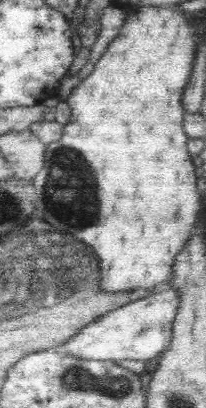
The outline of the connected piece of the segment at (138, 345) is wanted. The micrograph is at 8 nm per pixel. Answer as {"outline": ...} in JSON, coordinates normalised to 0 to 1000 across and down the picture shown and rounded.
{"outline":[[[845,706],[684,728],[490,775],[471,789],[432,789],[393,814],[335,828],[316,848],[296,843],[296,858],[345,873],[485,885],[587,880],[709,887],[743,875],[777,875],[820,853],[864,745],[869,723]]]}

